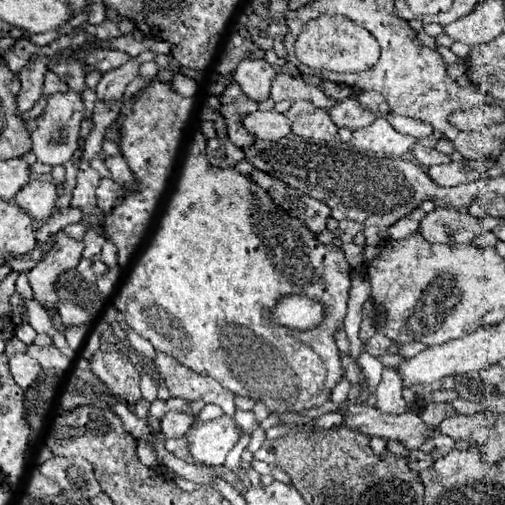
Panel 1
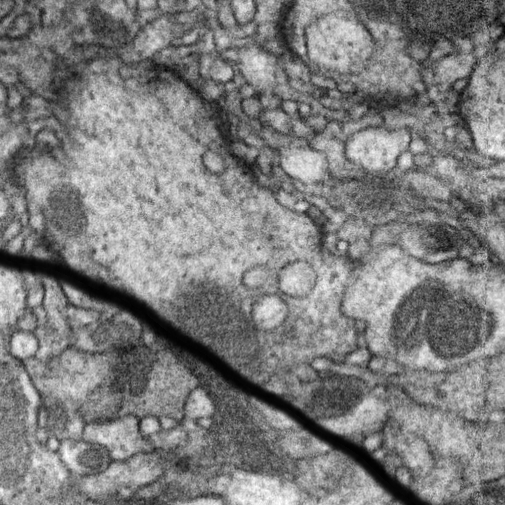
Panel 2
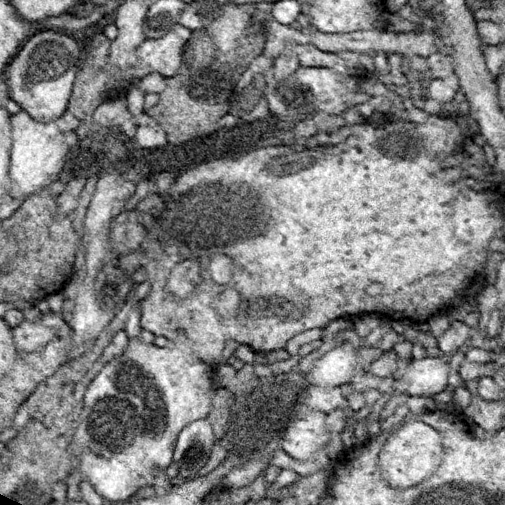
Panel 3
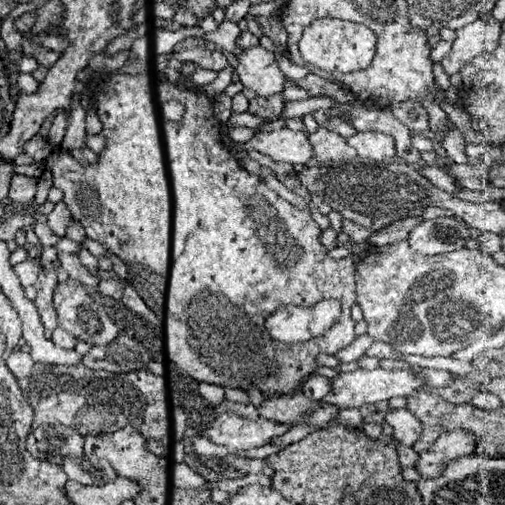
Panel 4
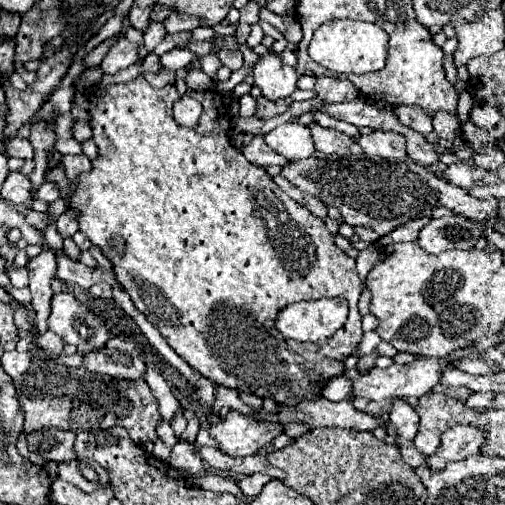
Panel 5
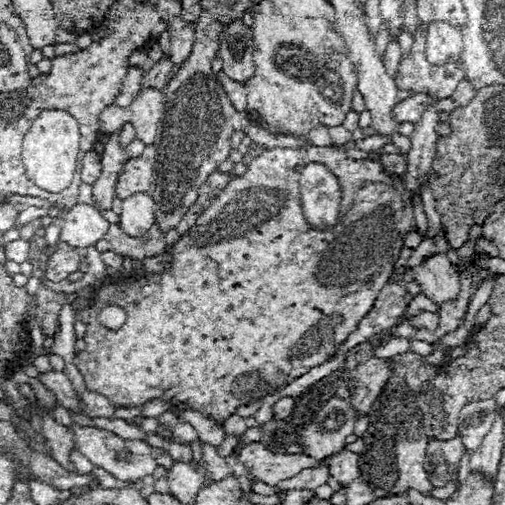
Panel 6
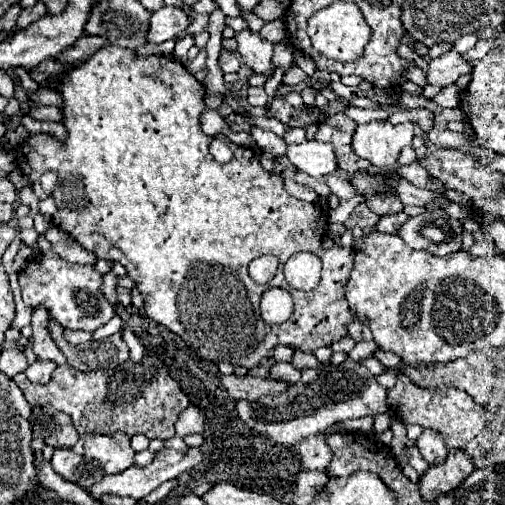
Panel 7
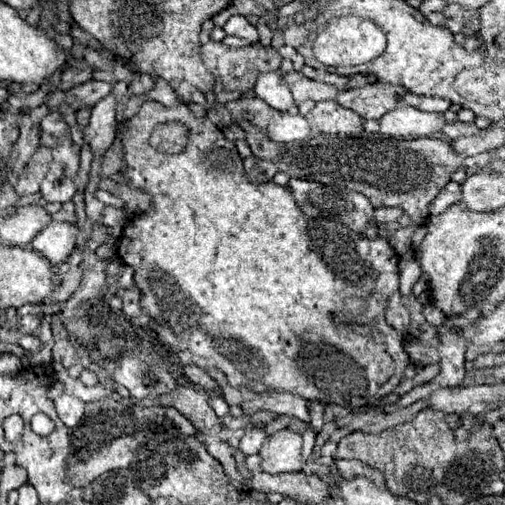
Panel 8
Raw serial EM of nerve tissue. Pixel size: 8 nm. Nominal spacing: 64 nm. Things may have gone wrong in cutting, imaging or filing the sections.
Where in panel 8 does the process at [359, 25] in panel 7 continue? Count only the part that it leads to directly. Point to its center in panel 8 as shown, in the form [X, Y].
[347, 41]

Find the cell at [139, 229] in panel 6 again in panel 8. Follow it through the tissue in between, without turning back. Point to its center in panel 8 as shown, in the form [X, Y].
[283, 127]

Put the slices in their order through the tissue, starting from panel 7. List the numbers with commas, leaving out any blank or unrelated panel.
7, 2, 3, 4, 5, 6, 1, 8

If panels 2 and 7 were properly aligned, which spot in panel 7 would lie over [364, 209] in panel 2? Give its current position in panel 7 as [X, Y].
[369, 200]

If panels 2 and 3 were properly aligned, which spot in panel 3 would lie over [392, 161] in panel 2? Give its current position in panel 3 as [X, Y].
[288, 446]

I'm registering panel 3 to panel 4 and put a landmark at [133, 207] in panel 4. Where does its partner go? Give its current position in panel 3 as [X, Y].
[371, 180]

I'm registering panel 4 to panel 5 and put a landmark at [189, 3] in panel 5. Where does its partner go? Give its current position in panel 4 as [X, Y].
[172, 4]

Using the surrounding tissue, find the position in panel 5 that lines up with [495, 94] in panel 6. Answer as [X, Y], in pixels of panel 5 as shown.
[416, 492]

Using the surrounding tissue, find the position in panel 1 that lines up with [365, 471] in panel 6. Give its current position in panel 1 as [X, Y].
[51, 377]

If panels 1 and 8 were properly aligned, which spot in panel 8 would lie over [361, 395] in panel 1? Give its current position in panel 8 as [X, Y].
[426, 374]

